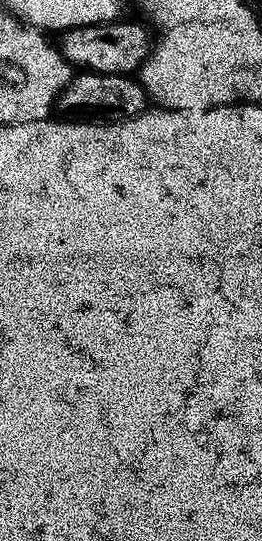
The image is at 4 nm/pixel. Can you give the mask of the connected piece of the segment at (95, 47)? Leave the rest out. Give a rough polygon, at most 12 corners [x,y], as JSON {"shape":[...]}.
{"shape":[[120,18],[58,37],[72,69],[130,76],[152,29]]}

